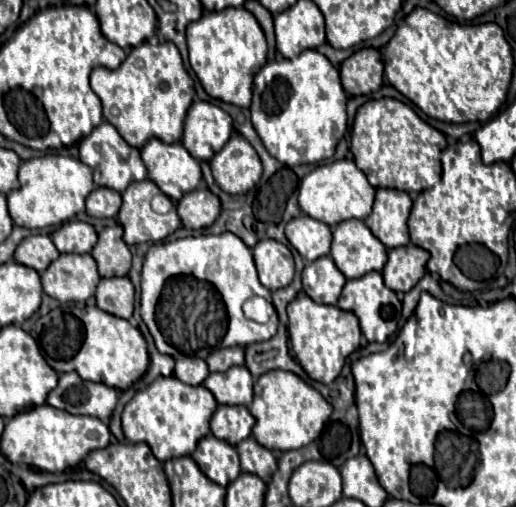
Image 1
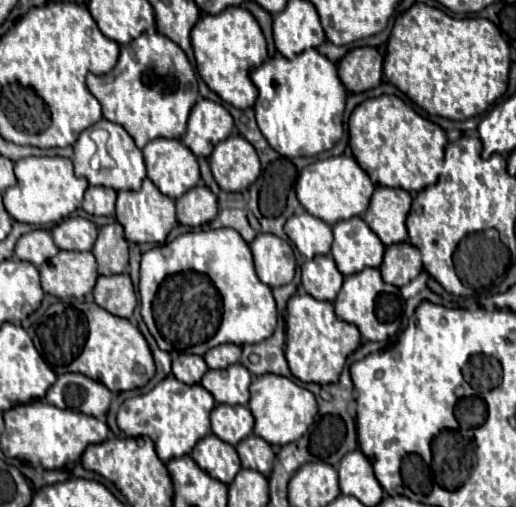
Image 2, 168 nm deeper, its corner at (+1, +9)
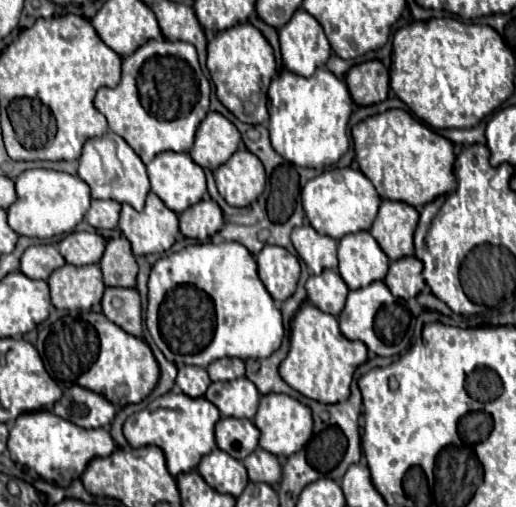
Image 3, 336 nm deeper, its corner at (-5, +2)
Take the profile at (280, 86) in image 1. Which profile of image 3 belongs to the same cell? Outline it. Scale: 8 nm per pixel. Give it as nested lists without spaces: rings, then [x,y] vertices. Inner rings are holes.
[[[317,69],[309,79],[281,71],[269,85],[269,135],[273,149],[299,167],[329,167],[349,149],[347,123],[353,111],[347,85],[329,69]]]

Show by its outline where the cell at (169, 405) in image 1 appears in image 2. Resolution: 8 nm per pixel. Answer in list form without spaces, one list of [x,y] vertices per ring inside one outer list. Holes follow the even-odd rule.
[[[167,376],[151,392],[125,400],[117,412],[117,426],[133,438],[149,436],[155,442],[159,458],[163,462],[169,462],[171,458],[187,456],[193,450],[195,442],[211,432],[209,414],[213,408],[215,400],[207,390],[203,390],[203,386],[187,386],[175,376]]]

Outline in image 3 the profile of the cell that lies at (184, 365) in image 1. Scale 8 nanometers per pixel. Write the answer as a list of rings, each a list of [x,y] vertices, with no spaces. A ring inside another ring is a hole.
[[[179,365],[177,373],[177,387],[189,395],[189,397],[201,397],[205,395],[207,387],[211,385],[211,379],[203,367],[195,365]]]

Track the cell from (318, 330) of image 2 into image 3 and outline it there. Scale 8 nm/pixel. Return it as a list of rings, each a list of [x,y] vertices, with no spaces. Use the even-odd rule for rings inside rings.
[[[303,303],[293,319],[289,355],[281,363],[281,377],[301,395],[321,401],[337,403],[349,397],[349,385],[355,369],[367,361],[367,347],[361,341],[351,341],[339,331],[337,317],[323,313],[311,303]]]

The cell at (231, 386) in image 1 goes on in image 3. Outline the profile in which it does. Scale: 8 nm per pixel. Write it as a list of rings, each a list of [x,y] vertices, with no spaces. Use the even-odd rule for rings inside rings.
[[[247,377],[211,383],[205,397],[213,405],[217,405],[217,409],[225,417],[249,417],[249,419],[253,419],[253,415],[257,413],[259,391]]]

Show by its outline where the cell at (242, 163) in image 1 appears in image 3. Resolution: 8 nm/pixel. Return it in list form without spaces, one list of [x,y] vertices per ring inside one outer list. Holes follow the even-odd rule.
[[[239,149],[215,171],[215,181],[219,193],[229,205],[245,207],[261,195],[267,177],[261,161],[257,161],[247,149]]]

